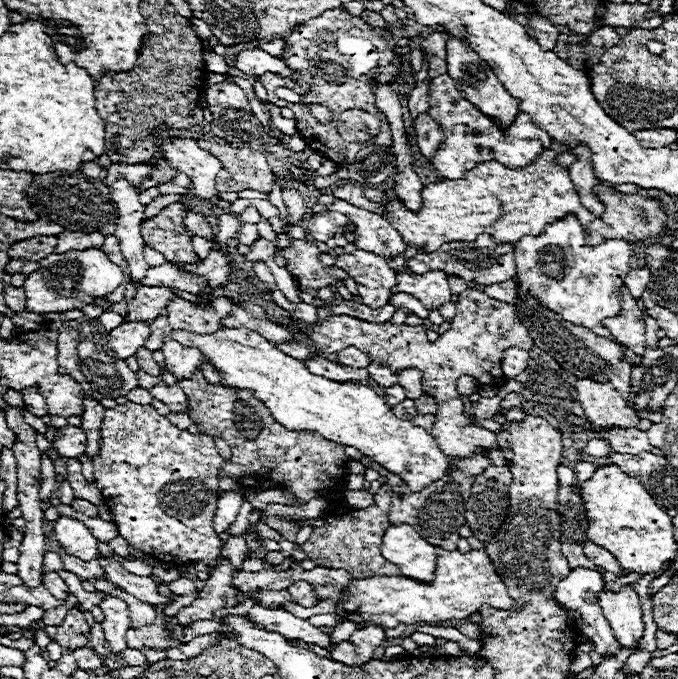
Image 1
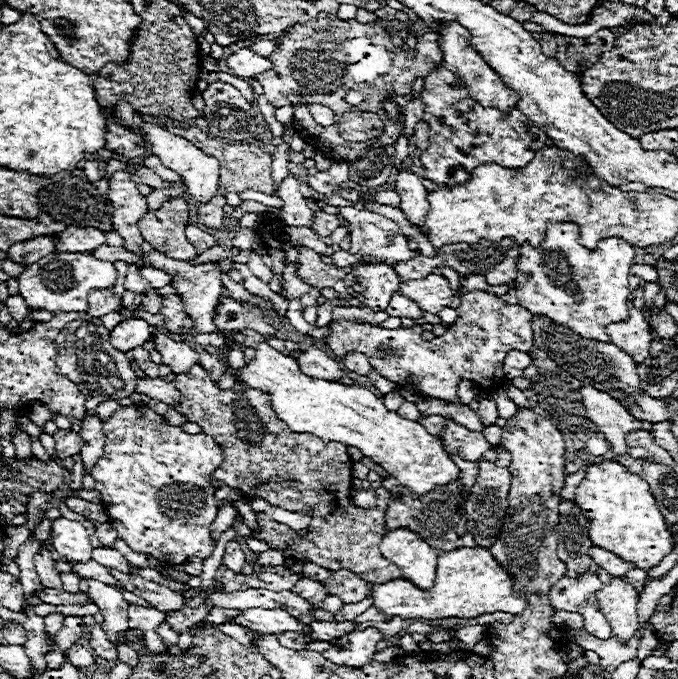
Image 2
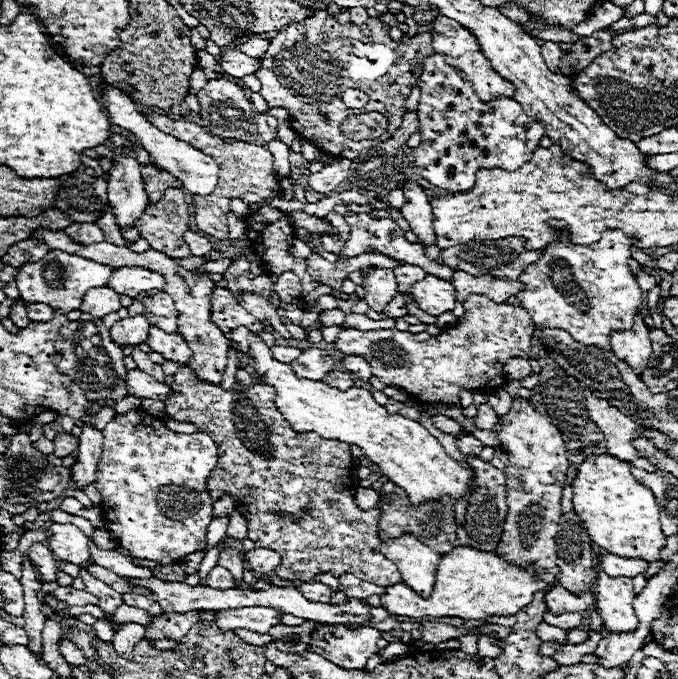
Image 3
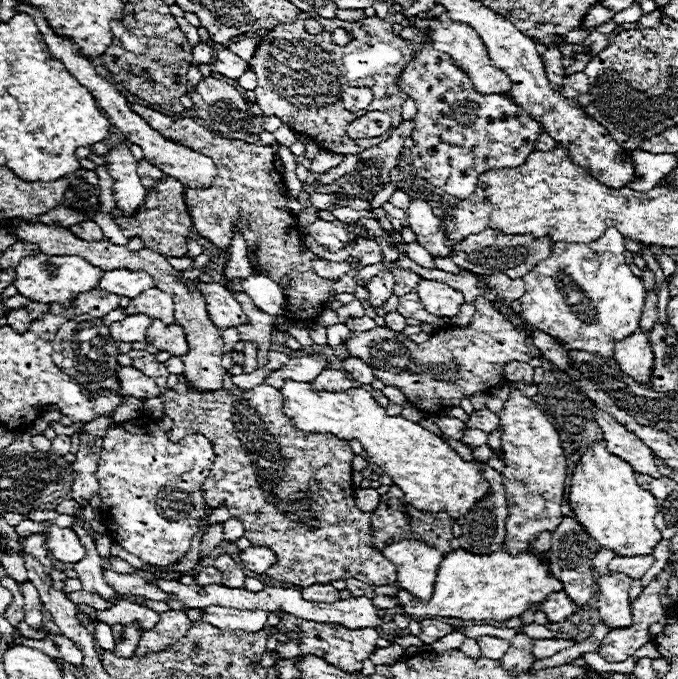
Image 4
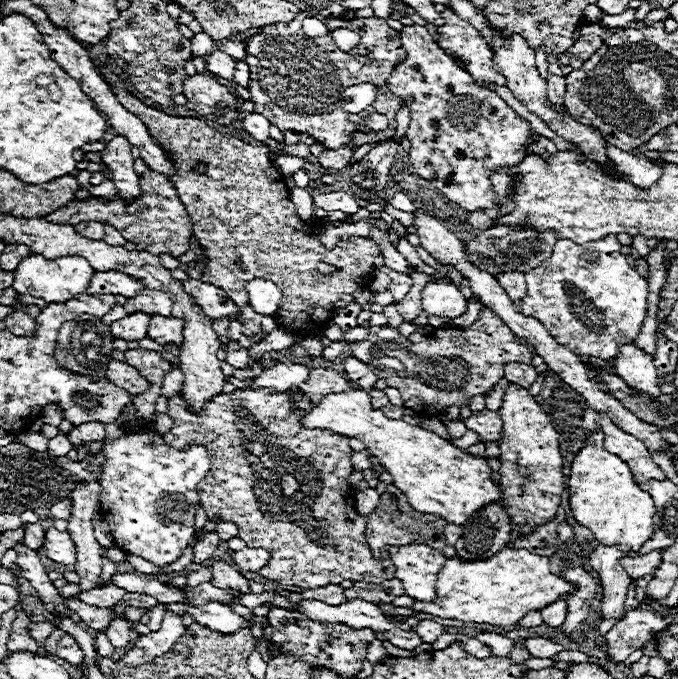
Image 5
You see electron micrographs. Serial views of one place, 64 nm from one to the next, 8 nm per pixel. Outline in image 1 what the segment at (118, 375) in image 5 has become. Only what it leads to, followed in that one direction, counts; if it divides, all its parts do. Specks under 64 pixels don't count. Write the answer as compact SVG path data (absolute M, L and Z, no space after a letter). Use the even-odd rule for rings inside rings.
M158 382L154 388L148 390L156 400L164 402L172 412L184 412L186 410L186 398L184 392L174 384L174 386L166 386L164 382Z

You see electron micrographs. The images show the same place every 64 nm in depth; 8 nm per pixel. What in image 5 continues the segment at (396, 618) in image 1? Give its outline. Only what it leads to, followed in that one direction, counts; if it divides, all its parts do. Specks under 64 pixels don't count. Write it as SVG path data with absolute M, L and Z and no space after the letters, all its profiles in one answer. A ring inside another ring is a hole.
M504 548L500 554L488 560L460 562L448 558L444 570L438 574L436 600L430 604L418 604L416 612L434 614L440 618L454 618L462 622L484 622L492 626L514 626L530 610L542 610L562 596L574 594L576 586L550 572L550 558L538 556L528 550Z

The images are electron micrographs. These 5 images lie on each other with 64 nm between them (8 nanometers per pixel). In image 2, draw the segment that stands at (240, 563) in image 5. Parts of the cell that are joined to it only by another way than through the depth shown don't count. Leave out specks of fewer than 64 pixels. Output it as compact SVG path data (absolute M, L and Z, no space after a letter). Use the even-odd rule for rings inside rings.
M278 550L260 552L254 564L258 564L258 566L282 566L282 554Z

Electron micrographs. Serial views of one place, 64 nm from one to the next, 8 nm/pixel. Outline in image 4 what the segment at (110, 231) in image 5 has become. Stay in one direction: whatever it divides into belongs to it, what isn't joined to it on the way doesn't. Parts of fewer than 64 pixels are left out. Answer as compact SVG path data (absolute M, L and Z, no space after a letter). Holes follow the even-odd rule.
M99 211L94 217L95 221L101 228L104 236L104 240L116 244L125 246L129 239L122 234L120 227L114 222L111 212L104 213Z

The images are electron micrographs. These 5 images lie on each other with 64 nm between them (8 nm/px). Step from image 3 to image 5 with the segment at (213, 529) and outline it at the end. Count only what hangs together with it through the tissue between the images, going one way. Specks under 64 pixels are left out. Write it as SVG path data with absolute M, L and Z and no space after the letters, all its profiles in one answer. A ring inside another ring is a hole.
M206 532L206 534L196 542L196 546L194 546L194 558L192 558L192 562L194 562L194 564L202 564L202 562L210 560L210 558L214 556L214 550L216 550L218 542L220 542L220 538L216 536L216 532Z

